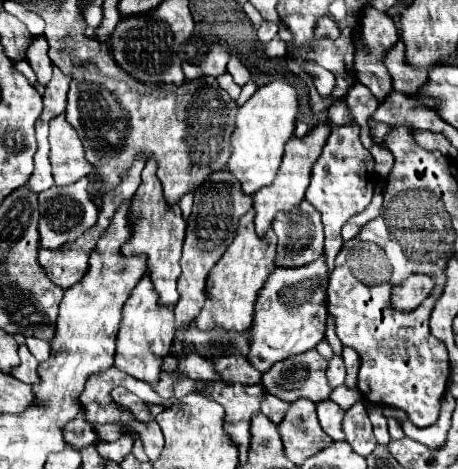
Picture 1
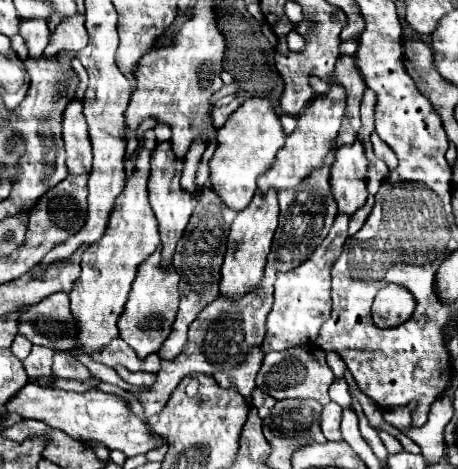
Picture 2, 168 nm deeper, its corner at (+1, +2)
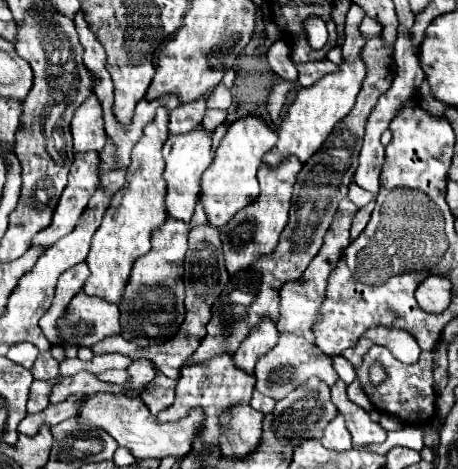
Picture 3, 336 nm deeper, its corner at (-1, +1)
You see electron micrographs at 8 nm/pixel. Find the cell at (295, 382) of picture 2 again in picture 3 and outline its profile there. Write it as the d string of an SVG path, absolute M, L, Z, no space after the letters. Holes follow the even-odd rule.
M282 333L280 335L280 341L278 345L268 351L264 357L260 357L260 361L256 363L256 369L254 369L254 375L256 375L256 389L262 393L262 395L268 395L272 397L274 401L286 397L292 389L300 387L308 377L312 375L318 375L320 379L324 379L330 387L336 383L338 375L332 367L332 359L324 353L320 353L320 349L316 349L316 345L304 341L304 337L298 337L298 335L292 335L292 333Z

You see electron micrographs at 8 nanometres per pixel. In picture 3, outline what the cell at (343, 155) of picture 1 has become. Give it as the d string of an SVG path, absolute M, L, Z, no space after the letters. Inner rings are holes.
M350 185L350 191L348 191L348 197L358 205L358 207L364 207L364 205L368 205L372 199L374 199L374 195L372 193L368 193L368 191L364 191L364 189L360 189L358 185Z

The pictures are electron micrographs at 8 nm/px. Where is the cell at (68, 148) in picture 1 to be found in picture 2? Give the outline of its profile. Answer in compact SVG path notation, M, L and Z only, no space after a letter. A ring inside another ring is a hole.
M72 100L62 114L62 140L66 148L66 166L70 174L88 174L92 168L92 150L88 148L88 128L82 114L82 100Z

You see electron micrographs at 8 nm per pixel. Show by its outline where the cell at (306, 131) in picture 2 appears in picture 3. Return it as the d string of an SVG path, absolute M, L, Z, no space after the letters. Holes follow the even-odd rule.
M352 5L346 19L346 41L342 45L340 69L336 73L328 73L320 77L314 85L302 87L296 93L294 103L290 105L282 123L278 125L278 143L264 155L266 165L274 167L288 155L296 155L302 163L308 161L322 147L326 137L332 133L334 125L352 111L352 105L356 103L356 97L360 93L364 73L366 73L364 61L360 61L360 49L364 49L364 41L366 41L362 33L358 31L358 25L362 19L364 19L364 11L358 5Z

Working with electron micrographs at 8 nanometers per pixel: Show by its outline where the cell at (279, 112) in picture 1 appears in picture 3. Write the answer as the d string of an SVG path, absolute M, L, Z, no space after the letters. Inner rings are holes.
M244 117L232 123L214 153L212 165L200 177L200 201L204 205L208 225L226 225L242 207L254 201L260 193L256 171L266 151L276 145L276 131L272 131L260 117Z

